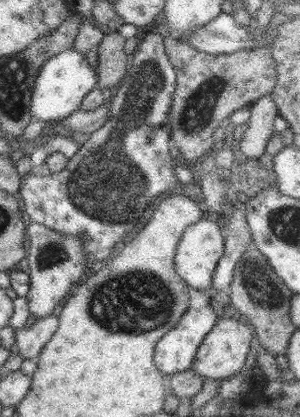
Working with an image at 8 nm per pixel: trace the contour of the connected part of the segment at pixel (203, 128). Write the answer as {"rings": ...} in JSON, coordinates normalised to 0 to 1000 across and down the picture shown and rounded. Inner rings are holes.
{"rings":[[[540,79],[537,94],[590,182],[573,261],[557,285],[563,321],[613,386],[660,388],[667,376],[713,360],[707,324],[723,305],[753,297],[753,288],[793,261],[907,223],[923,197],[920,149],[900,113],[753,132],[693,129],[593,98],[563,79]]]}

